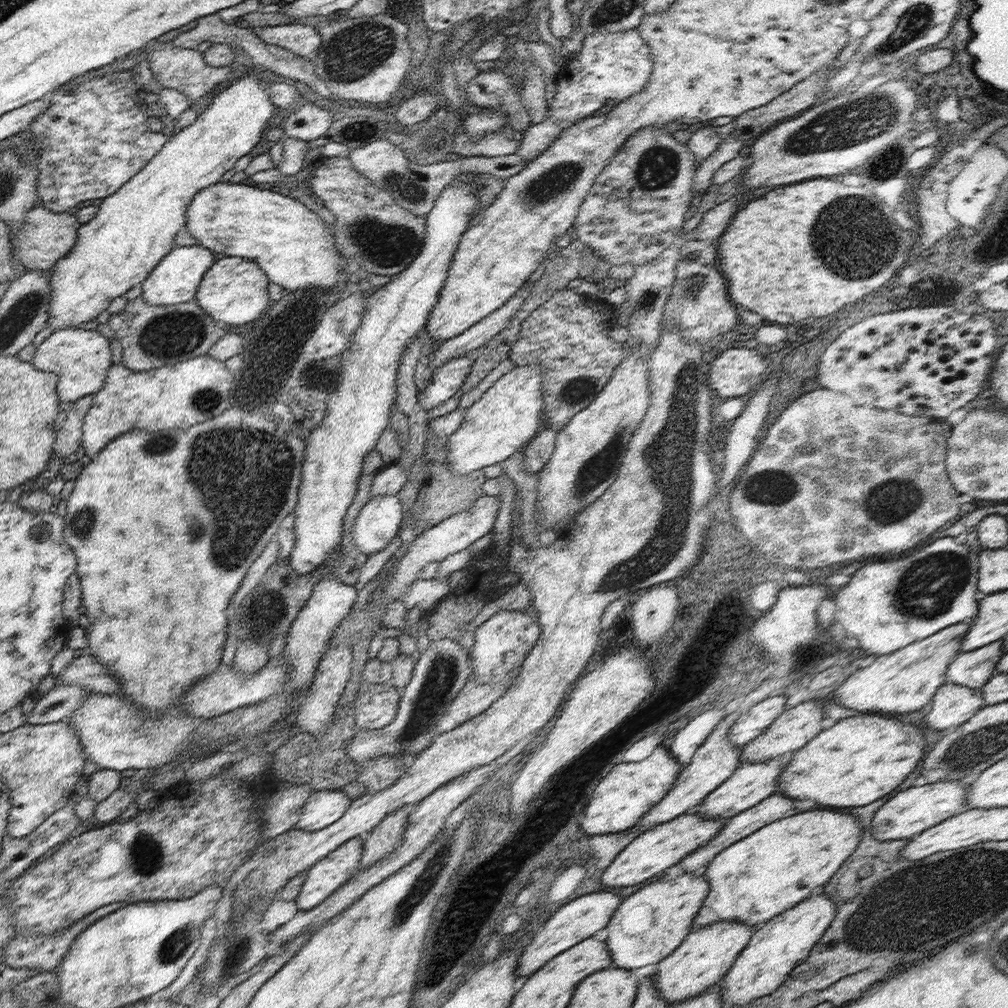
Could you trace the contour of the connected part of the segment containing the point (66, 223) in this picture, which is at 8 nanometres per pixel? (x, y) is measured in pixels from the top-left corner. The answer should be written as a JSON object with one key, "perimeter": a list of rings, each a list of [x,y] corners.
{"perimeter":[[[44,206],[31,208],[24,217],[24,224],[17,234],[17,254],[25,268],[37,268],[38,270],[50,270],[61,258],[68,256],[70,250],[77,241],[78,229],[81,222],[77,215],[68,211],[55,213]]]}

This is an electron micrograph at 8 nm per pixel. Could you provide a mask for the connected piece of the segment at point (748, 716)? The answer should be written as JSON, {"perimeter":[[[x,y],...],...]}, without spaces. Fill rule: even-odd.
{"perimeter":[[[787,693],[768,697],[753,706],[746,714],[730,727],[728,738],[737,746],[744,747],[754,738],[764,734],[764,731],[782,714],[786,704]]]}

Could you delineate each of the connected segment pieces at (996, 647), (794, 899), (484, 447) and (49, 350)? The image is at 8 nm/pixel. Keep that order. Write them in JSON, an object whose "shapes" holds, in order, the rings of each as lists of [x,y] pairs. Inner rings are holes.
{"shapes":[[[[1003,639],[977,648],[975,651],[959,653],[948,665],[946,680],[973,689],[981,689],[997,674],[997,664],[1004,656]]],[[[810,810],[796,816],[788,816],[759,828],[750,836],[721,850],[706,869],[709,893],[692,923],[692,930],[712,925],[718,921],[740,921],[753,928],[760,928],[765,922],[784,913],[790,907],[806,900],[836,874],[842,862],[856,850],[862,838],[862,826],[852,814]]],[[[539,365],[516,366],[466,410],[462,424],[449,436],[447,455],[456,477],[504,462],[514,452],[523,451],[531,438],[542,430],[545,419],[542,377]]],[[[73,327],[54,331],[37,349],[32,365],[38,370],[57,375],[60,403],[74,404],[78,399],[100,391],[113,364],[109,339],[96,330]]]]}

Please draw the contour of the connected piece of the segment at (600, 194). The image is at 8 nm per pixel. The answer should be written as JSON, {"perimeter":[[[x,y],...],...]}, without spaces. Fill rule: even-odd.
{"perimeter":[[[647,126],[635,132],[595,178],[592,188],[580,205],[572,226],[573,236],[591,246],[597,256],[611,265],[629,262],[637,267],[658,258],[676,240],[684,226],[684,214],[689,210],[694,196],[693,180],[697,165],[688,144],[678,142],[672,133],[666,133],[664,127]]]}

